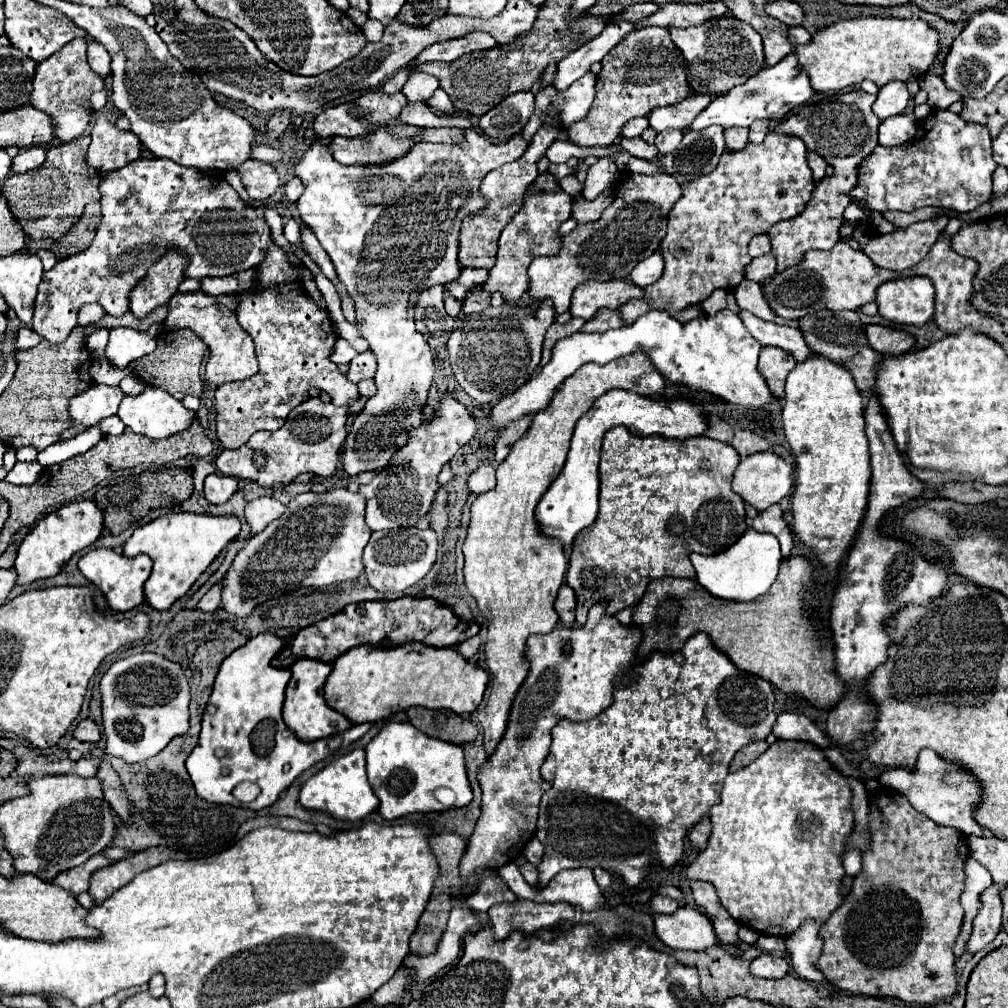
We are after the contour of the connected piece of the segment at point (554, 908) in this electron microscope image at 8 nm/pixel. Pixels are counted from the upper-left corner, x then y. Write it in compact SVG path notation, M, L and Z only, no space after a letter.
M517 900L513 904L501 902L487 910L495 938L507 938L513 930L533 934L543 928L551 928L557 920L573 920L575 908L567 902L545 903Z

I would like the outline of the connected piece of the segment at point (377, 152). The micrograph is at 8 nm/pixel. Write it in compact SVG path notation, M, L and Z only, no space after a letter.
M379 130L363 140L347 140L337 136L331 140L329 150L341 164L383 164L401 158L411 150L411 146L411 140L403 140L387 130Z

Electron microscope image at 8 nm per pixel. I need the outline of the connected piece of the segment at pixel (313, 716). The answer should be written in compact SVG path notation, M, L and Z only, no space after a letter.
M297 660L291 666L291 680L287 684L285 702L283 702L283 720L287 728L293 730L293 734L303 742L329 738L329 736L335 736L337 732L345 732L347 728L351 728L351 722L343 714L331 710L325 704L323 684L329 672L331 672L331 664L325 664L319 660Z

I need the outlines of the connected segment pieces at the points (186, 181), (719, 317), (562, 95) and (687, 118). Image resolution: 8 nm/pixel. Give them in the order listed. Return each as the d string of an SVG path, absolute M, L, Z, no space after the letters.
M137 158L131 164L105 176L99 190L103 220L91 246L61 260L61 264L55 264L49 272L43 272L43 280L39 284L31 326L53 344L59 344L67 338L67 334L75 328L75 314L87 302L99 304L109 316L123 316L125 312L129 312L129 292L147 274L149 266L171 252L171 248L191 258L189 266L185 268L187 278L229 276L233 272L257 266L263 260L271 240L271 230L263 218L263 210L247 204L227 184L225 178L205 178L197 168L185 168L175 164L173 160Z
M651 310L635 320L635 324L609 330L603 334L587 334L577 332L575 336L561 338L553 350L551 360L543 370L531 378L527 384L517 388L517 392L511 392L509 396L501 398L493 410L491 420L495 430L503 430L509 420L517 420L523 414L533 414L543 408L547 408L549 400L553 398L555 390L563 384L567 376L571 376L579 366L587 362L607 364L615 358L643 352L653 368L667 380L675 384L685 384L691 390L703 390L711 392L727 402L747 406L747 408L759 408L767 402L773 402L765 380L757 372L757 356L761 352L761 344L749 334L741 318L731 310L721 310L715 316L699 316L689 322L679 322L673 316L669 316L665 310Z
M587 72L581 80L575 80L567 90L557 90L555 86L545 86L535 94L535 114L523 128L521 136L525 142L531 142L535 132L545 126L553 124L555 128L563 130L583 120L589 112L595 96L595 74Z
M689 96L679 104L653 108L653 112L649 112L647 116L649 128L653 128L655 132L661 132L667 128L687 130L693 118L711 102L711 98L713 96Z

